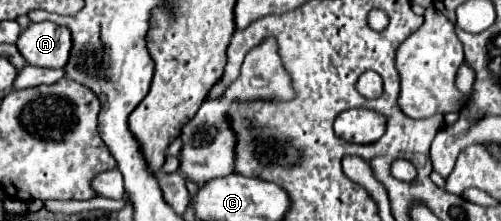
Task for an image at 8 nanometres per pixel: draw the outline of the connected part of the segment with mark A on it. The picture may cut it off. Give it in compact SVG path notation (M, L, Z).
M32 22L18 38L18 50L30 66L64 68L72 48L72 34L54 22Z

